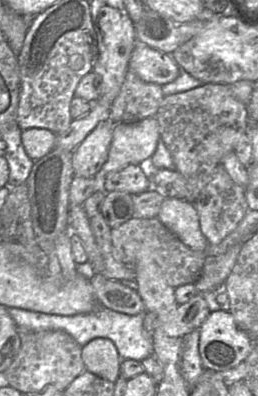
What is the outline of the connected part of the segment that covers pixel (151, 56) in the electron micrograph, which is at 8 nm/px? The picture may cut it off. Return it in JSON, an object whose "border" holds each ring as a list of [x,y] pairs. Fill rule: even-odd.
{"border":[[[140,43],[131,53],[128,68],[141,80],[160,86],[173,82],[180,71],[170,54]]]}

